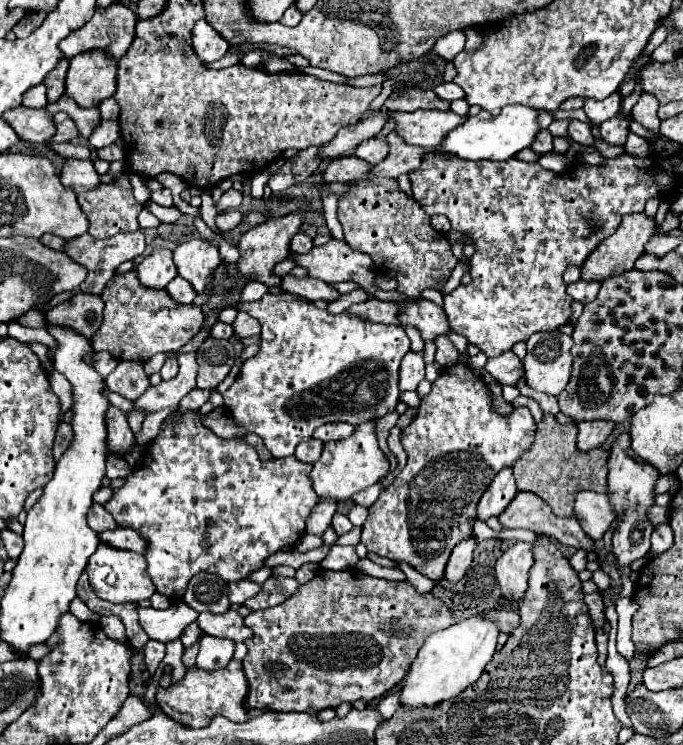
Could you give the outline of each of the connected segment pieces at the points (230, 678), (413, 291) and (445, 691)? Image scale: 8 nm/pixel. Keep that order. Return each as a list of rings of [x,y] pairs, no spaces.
[[[230,660],[230,664],[222,670],[214,670],[214,672],[206,672],[200,668],[192,668],[186,672],[186,676],[178,682],[172,684],[168,690],[158,690],[156,700],[158,706],[176,722],[184,722],[184,724],[194,724],[198,728],[210,724],[210,720],[214,716],[226,716],[228,720],[236,720],[236,722],[246,722],[248,720],[248,708],[244,706],[244,700],[250,692],[250,686],[246,682],[244,670],[242,670],[242,662],[238,660]]]
[[[362,180],[362,184],[354,184],[354,188],[338,200],[338,220],[344,228],[346,242],[350,248],[364,252],[372,258],[374,262],[374,272],[388,274],[398,280],[398,292],[408,296],[408,298],[422,298],[422,292],[426,288],[434,288],[442,292],[444,284],[448,282],[454,266],[456,266],[456,256],[450,250],[450,242],[442,232],[436,232],[434,226],[430,224],[430,216],[420,208],[420,204],[402,192],[398,188],[396,180]]]
[[[502,596],[494,602],[492,608],[486,608],[466,620],[460,620],[440,632],[434,632],[430,638],[426,638],[424,646],[420,648],[414,664],[410,666],[410,672],[404,680],[402,688],[402,706],[434,706],[442,700],[448,700],[456,694],[460,694],[464,688],[474,684],[484,666],[492,660],[496,652],[496,638],[498,638],[498,626],[494,620],[488,620],[490,612],[510,610],[514,606],[514,598]]]

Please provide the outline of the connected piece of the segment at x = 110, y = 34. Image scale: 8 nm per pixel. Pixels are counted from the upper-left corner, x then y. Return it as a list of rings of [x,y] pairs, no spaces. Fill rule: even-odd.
[[[112,4],[110,8],[96,8],[94,16],[84,24],[84,28],[78,28],[78,30],[70,32],[70,36],[66,36],[60,42],[60,50],[68,60],[74,58],[76,54],[90,52],[90,50],[102,50],[112,60],[120,60],[126,54],[126,48],[130,48],[130,44],[134,40],[136,22],[138,22],[136,14],[124,4]]]

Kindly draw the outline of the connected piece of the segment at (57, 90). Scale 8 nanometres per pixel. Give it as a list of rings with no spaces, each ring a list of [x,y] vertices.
[[[62,58],[56,68],[52,72],[46,74],[44,78],[44,86],[46,86],[46,94],[50,102],[56,102],[62,94],[64,94],[64,76],[66,76],[66,68],[68,68],[68,60]]]

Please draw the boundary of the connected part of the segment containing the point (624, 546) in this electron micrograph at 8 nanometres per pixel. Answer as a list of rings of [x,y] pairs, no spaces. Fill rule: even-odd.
[[[622,432],[614,440],[614,444],[610,448],[610,456],[608,456],[608,500],[616,512],[616,518],[622,516],[622,522],[612,532],[612,554],[616,556],[618,570],[622,576],[622,589],[618,598],[633,595],[635,586],[628,578],[630,576],[628,566],[636,558],[646,556],[650,550],[650,534],[652,534],[654,526],[648,518],[648,510],[650,510],[650,506],[654,506],[654,486],[656,486],[656,480],[660,476],[660,472],[652,464],[634,460],[628,454],[628,450],[630,450],[630,434]]]

